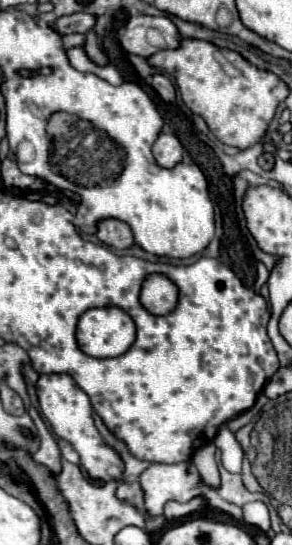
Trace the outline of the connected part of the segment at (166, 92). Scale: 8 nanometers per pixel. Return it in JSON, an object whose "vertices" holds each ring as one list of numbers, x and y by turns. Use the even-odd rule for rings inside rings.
{"vertices":[[154,75,146,79,146,82,161,95,161,99,165,103,173,103,175,101,175,87,169,81,169,77,165,77,165,75]]}

